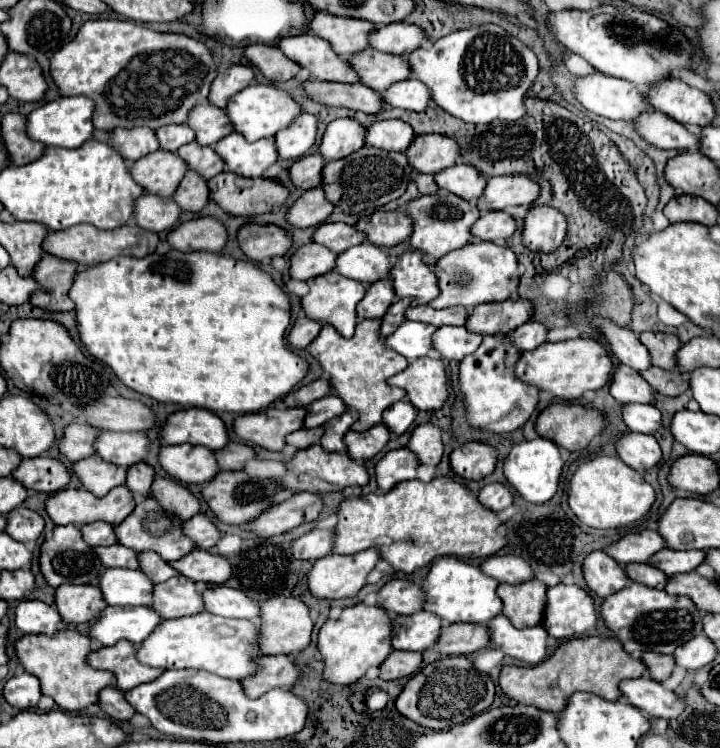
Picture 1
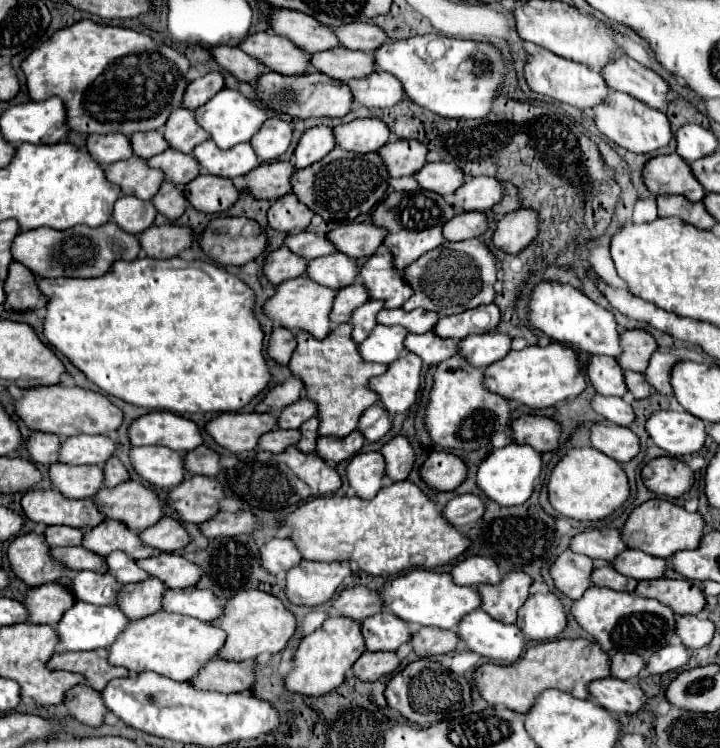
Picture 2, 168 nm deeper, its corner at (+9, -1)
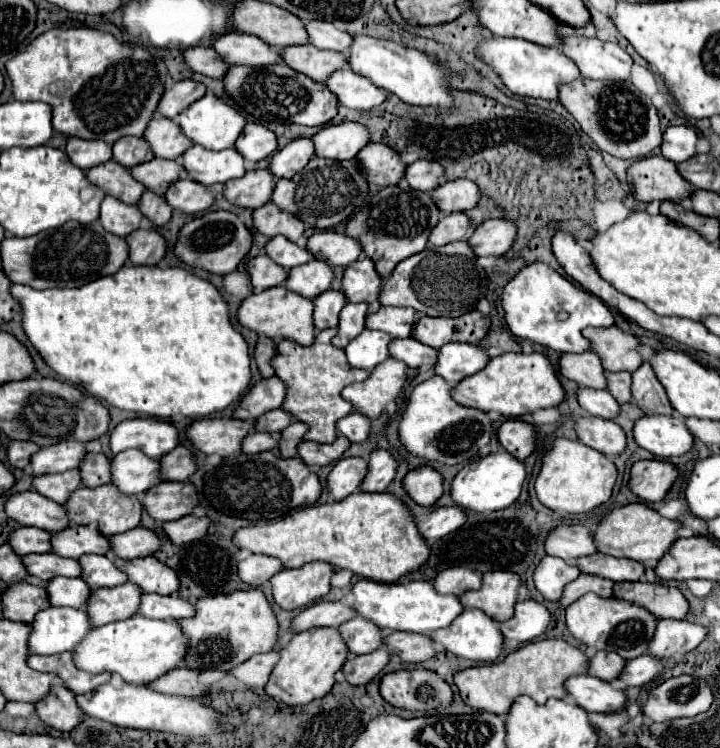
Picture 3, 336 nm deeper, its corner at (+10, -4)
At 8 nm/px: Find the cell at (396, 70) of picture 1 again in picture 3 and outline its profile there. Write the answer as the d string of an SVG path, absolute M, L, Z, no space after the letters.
M297 45L293 49L281 49L281 57L291 69L305 73L313 81L327 81L331 73L349 65L343 53L321 51L313 45Z

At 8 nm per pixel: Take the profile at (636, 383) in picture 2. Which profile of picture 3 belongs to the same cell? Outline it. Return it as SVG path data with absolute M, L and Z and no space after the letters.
M607 373L607 391L617 399L617 403L629 403L631 395L631 373Z

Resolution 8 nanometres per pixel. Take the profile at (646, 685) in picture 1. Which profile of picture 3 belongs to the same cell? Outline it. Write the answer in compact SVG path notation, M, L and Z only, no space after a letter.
M591 675L569 677L565 687L569 689L571 699L589 713L591 711L615 713L615 711L621 711L627 703L625 691L615 689L611 687L611 683L591 677Z

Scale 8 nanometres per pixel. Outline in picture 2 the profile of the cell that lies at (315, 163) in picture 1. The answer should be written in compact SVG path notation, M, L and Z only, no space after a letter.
M266 162L246 174L246 190L258 200L276 200L292 190L290 176L294 166L290 162Z

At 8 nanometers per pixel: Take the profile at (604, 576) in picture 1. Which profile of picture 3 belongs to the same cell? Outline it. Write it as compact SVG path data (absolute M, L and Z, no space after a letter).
M547 555L537 565L533 579L535 579L535 587L545 595L545 599L559 601L565 585L575 581L577 575L581 575L577 565L561 561L559 557L549 557Z

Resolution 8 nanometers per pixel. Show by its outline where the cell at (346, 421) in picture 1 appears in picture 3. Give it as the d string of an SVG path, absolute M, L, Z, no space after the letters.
M293 421L293 425L289 425L289 429L283 431L283 437L279 441L279 449L283 457L297 457L297 447L303 441L303 435L307 433L309 425L301 423L301 421Z

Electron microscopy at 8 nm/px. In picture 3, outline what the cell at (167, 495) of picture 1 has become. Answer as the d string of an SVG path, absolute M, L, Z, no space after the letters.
M113 483L95 487L95 489L81 487L81 489L77 489L77 493L73 493L73 497L65 503L65 507L67 507L67 511L69 511L71 523L77 523L77 525L97 523L99 529L101 529L101 533L105 533L105 537L113 537L113 535L117 535L117 533L125 533L125 531L129 531L129 529L135 529L135 527L141 523L141 513L143 513L143 505L137 501L137 497L121 493Z

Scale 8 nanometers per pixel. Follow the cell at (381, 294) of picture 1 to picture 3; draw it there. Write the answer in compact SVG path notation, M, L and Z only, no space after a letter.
M325 291L321 297L315 299L315 313L313 323L317 331L337 327L339 325L339 313L345 307L347 297L343 291Z

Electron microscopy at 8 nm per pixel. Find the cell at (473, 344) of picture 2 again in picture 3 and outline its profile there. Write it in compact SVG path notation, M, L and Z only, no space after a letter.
M449 343L439 349L439 361L435 373L447 381L459 383L469 375L475 375L489 363L489 355L479 345L469 343Z

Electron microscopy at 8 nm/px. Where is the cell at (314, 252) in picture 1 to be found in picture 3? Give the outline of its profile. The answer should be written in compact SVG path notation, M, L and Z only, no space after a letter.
M257 255L247 263L247 273L251 275L251 283L255 291L265 291L269 287L277 287L285 283L289 277L289 271L281 265L277 265L269 255Z

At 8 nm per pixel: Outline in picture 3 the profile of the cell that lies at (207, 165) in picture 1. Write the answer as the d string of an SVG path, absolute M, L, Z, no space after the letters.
M155 157L153 161L141 163L131 169L133 177L145 185L145 189L151 189L153 193L165 195L165 191L183 175L183 165L181 161L171 161L171 159L161 159Z

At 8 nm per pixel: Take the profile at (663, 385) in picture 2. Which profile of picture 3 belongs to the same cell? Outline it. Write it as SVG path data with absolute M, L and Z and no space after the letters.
M649 361L633 373L633 399L647 415L671 415L673 407Z

